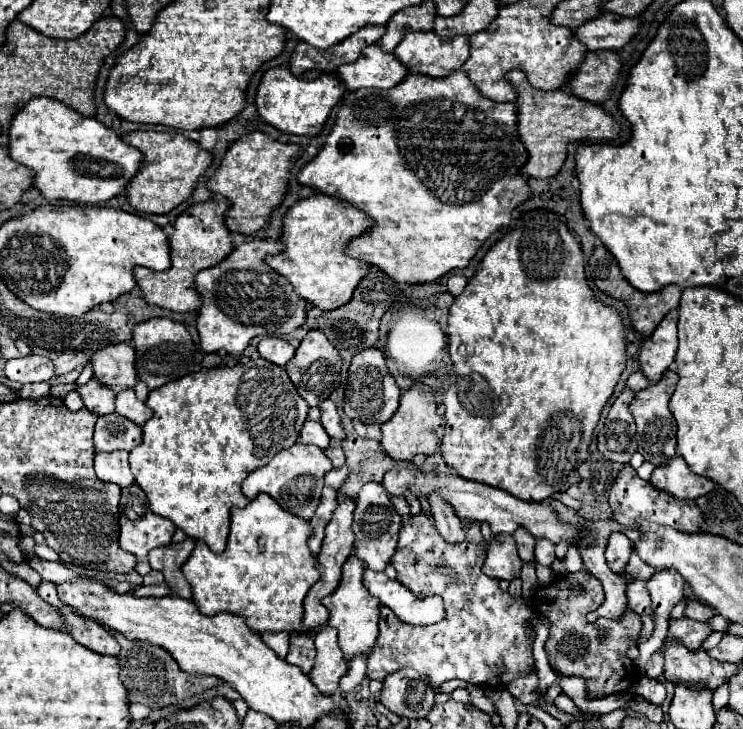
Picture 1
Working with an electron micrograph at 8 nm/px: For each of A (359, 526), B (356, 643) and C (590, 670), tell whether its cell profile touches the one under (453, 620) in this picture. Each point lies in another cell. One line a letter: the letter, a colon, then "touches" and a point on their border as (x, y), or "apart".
A: touches (397, 541)
B: touches (378, 630)
C: touches (531, 606)

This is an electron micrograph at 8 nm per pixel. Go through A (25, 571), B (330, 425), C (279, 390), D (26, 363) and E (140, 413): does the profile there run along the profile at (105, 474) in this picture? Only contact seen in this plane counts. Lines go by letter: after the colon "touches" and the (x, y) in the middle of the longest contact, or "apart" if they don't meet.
A: apart
B: apart
C: touches (130, 467)
D: apart
E: apart

